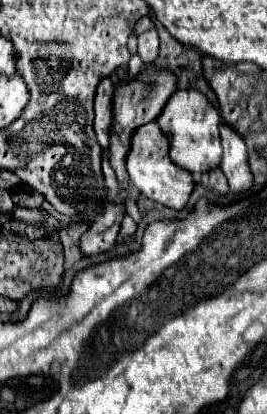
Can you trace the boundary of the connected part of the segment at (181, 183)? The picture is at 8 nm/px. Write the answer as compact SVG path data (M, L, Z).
M156 121L142 125L136 129L134 137L132 137L132 147L126 159L126 167L128 167L128 175L130 175L130 183L136 185L144 197L164 205L164 207L172 207L172 209L184 209L192 189L194 189L194 177L192 173L176 167L170 157L168 157L168 135L164 135L158 127Z

